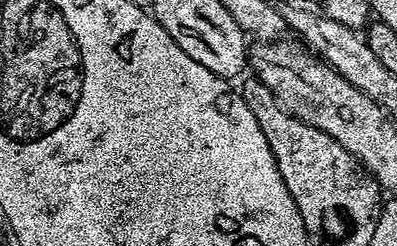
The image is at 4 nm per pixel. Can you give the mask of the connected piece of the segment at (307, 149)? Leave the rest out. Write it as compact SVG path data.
M251 77L241 87L241 94L249 109L253 109L253 117L257 117L269 149L273 149L277 169L295 203L381 203L379 182L345 145L337 145L329 133L289 114L258 78Z

